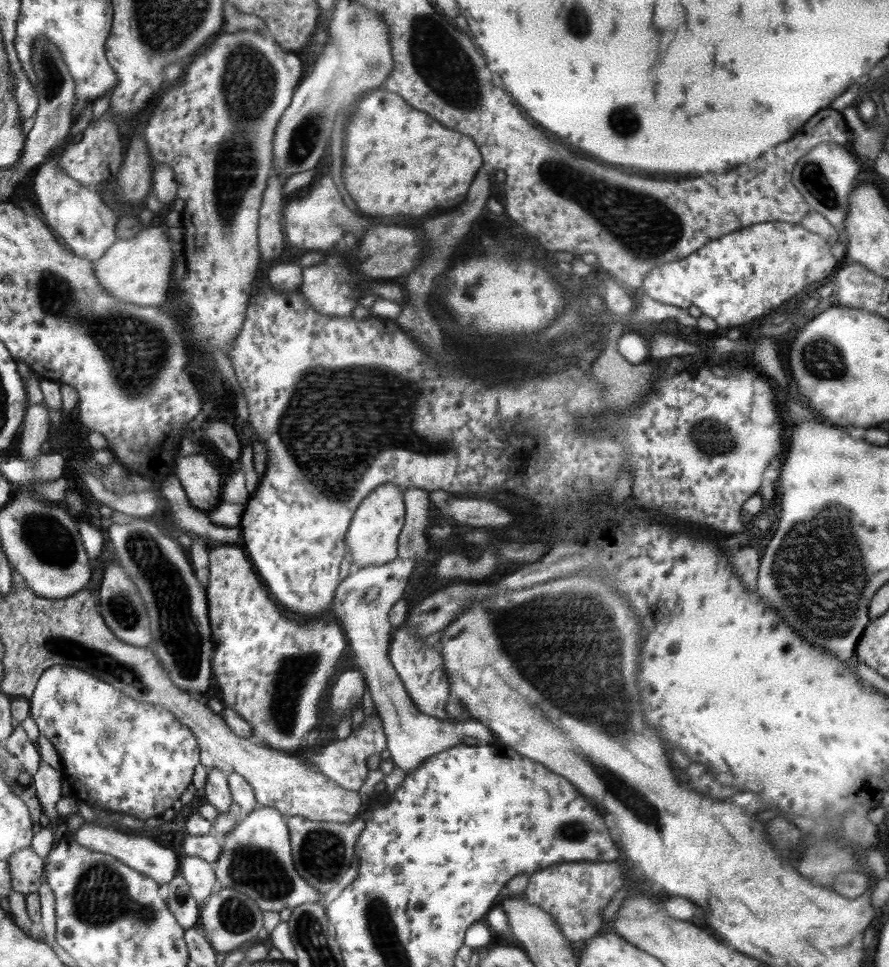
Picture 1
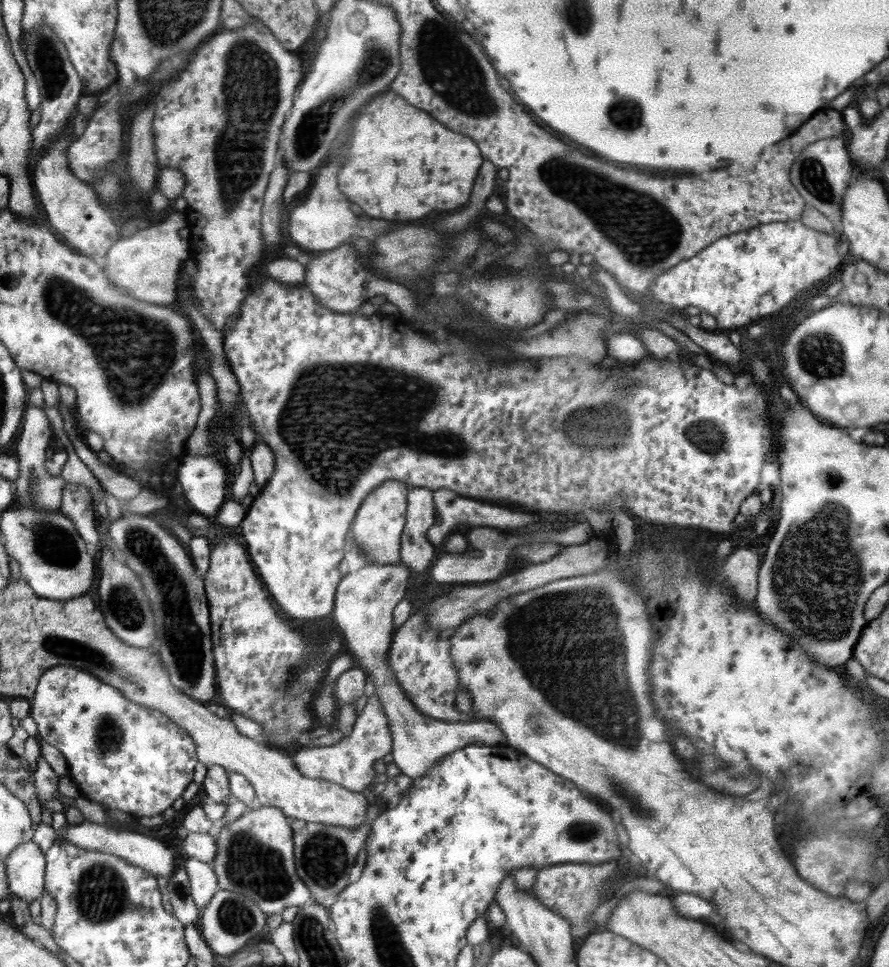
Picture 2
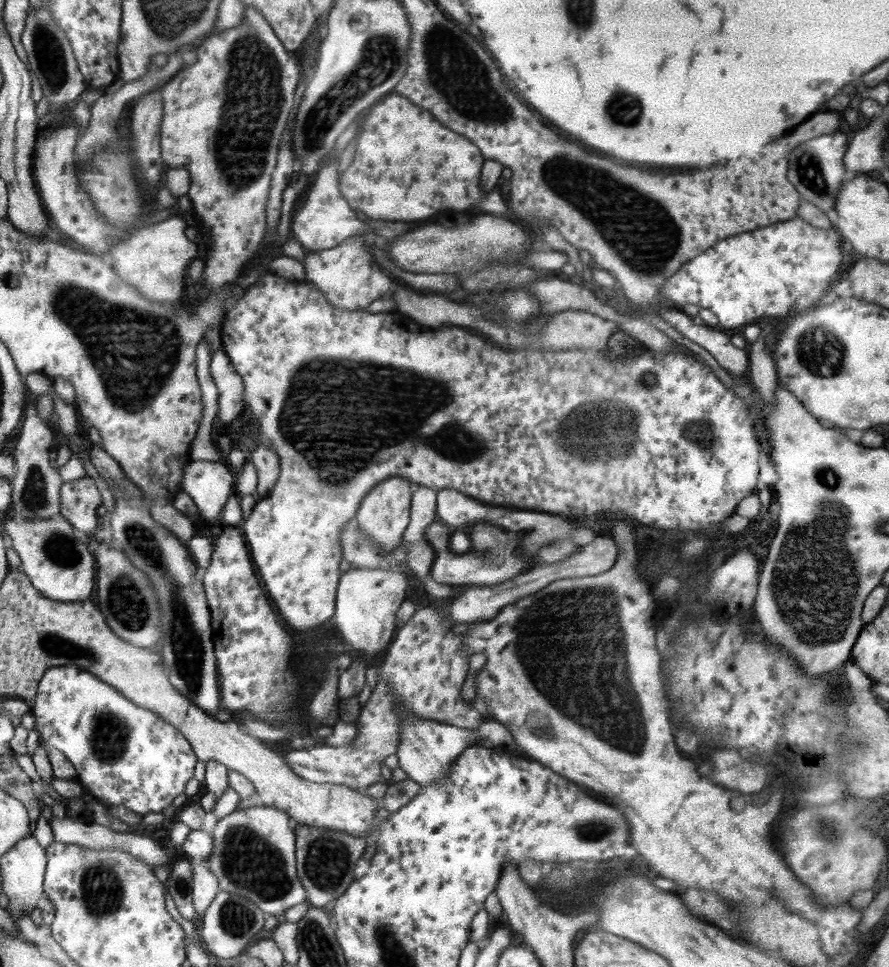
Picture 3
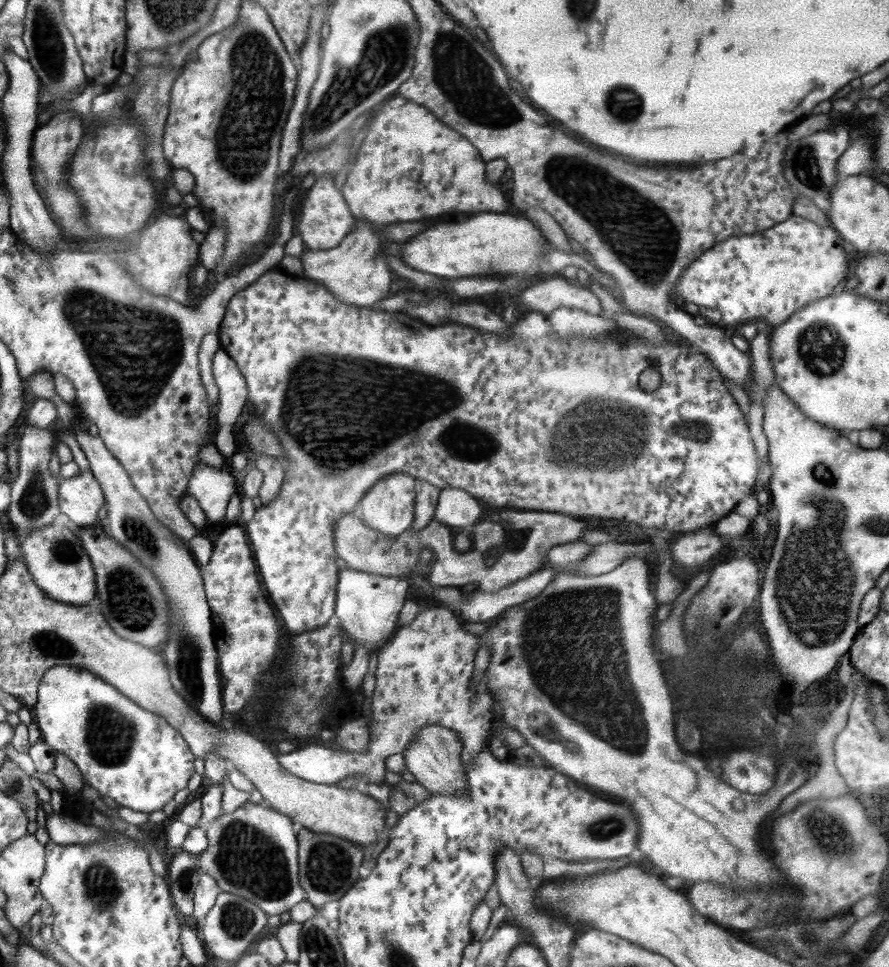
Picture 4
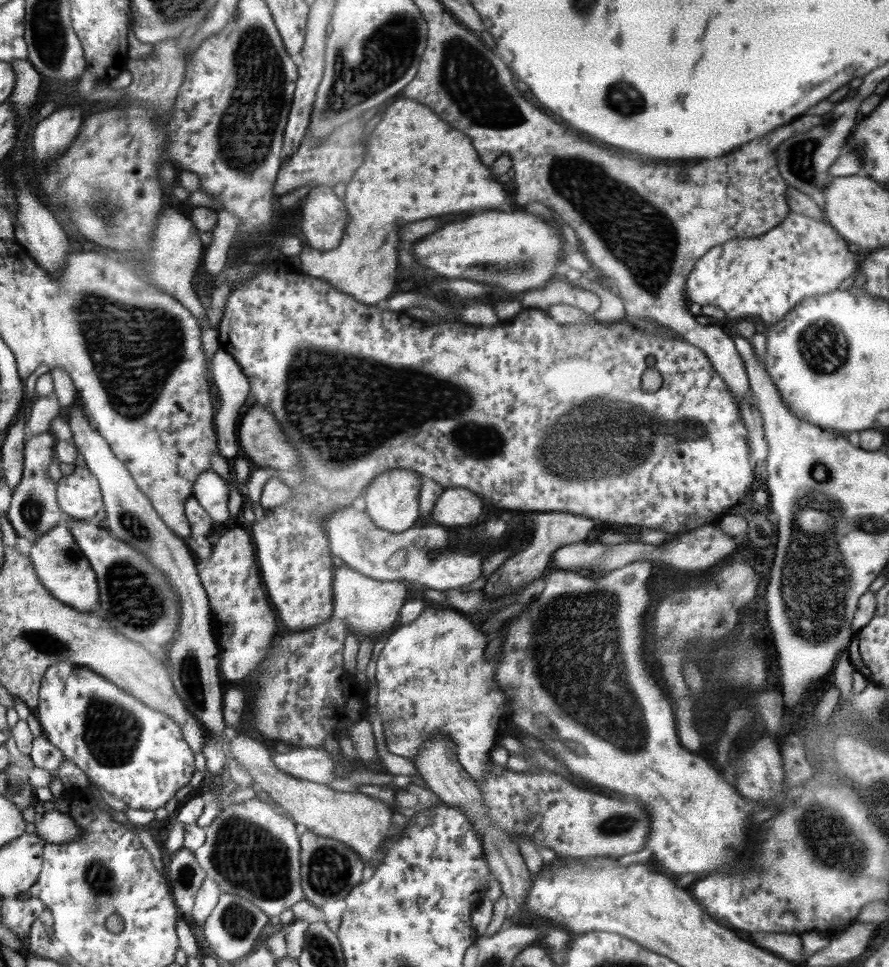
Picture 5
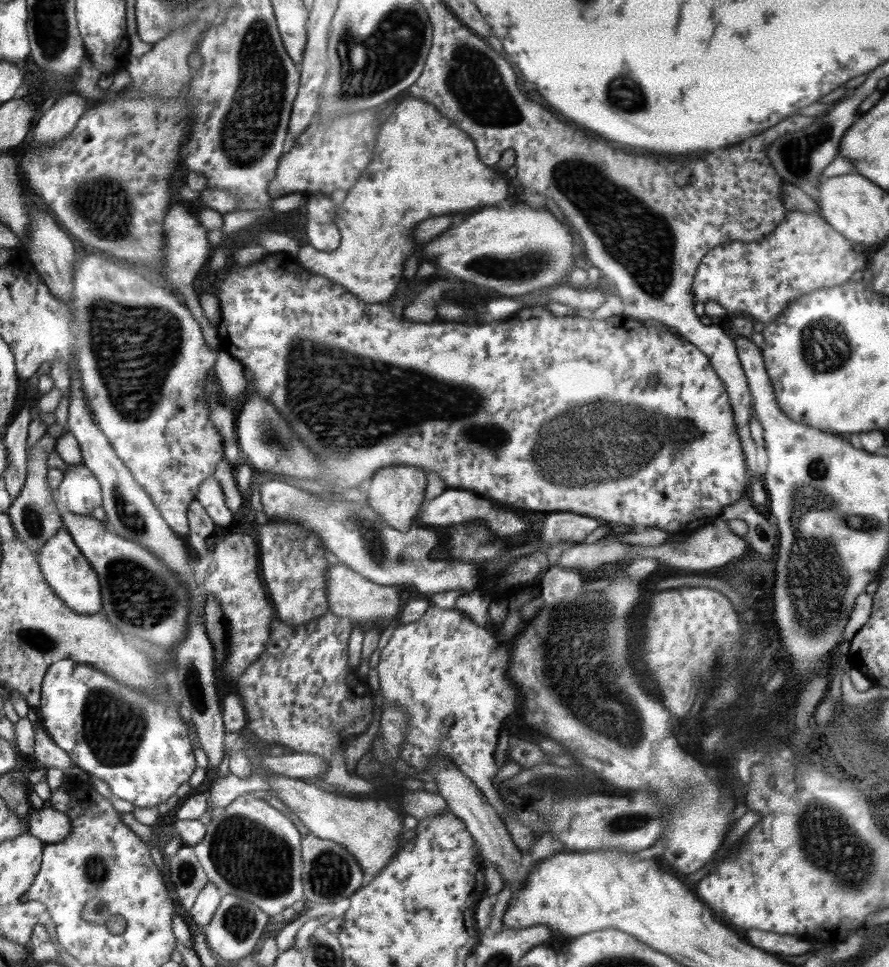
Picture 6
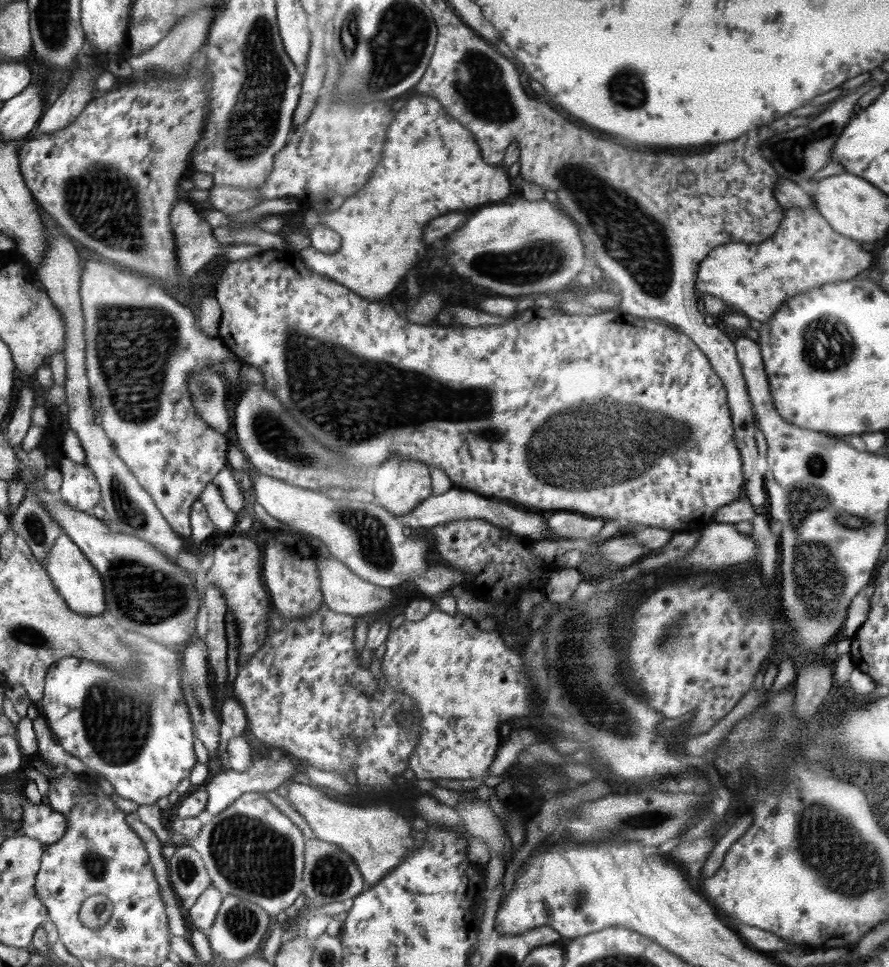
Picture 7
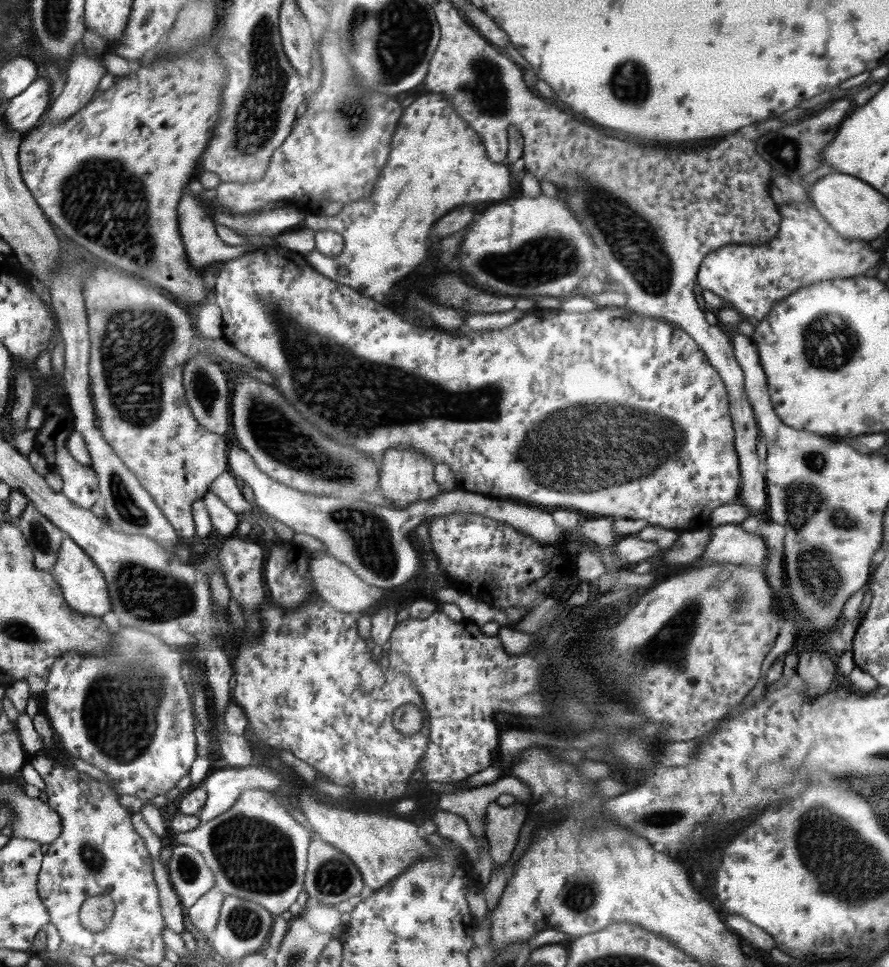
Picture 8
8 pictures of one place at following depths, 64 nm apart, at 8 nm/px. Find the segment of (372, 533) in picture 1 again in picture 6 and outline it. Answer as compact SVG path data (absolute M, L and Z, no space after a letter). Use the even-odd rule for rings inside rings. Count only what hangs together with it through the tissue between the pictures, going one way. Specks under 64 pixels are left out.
M385 466L372 474L365 485L368 488L367 499L370 508L374 509L392 528L397 528L403 533L408 532L426 497L426 472L415 466Z

